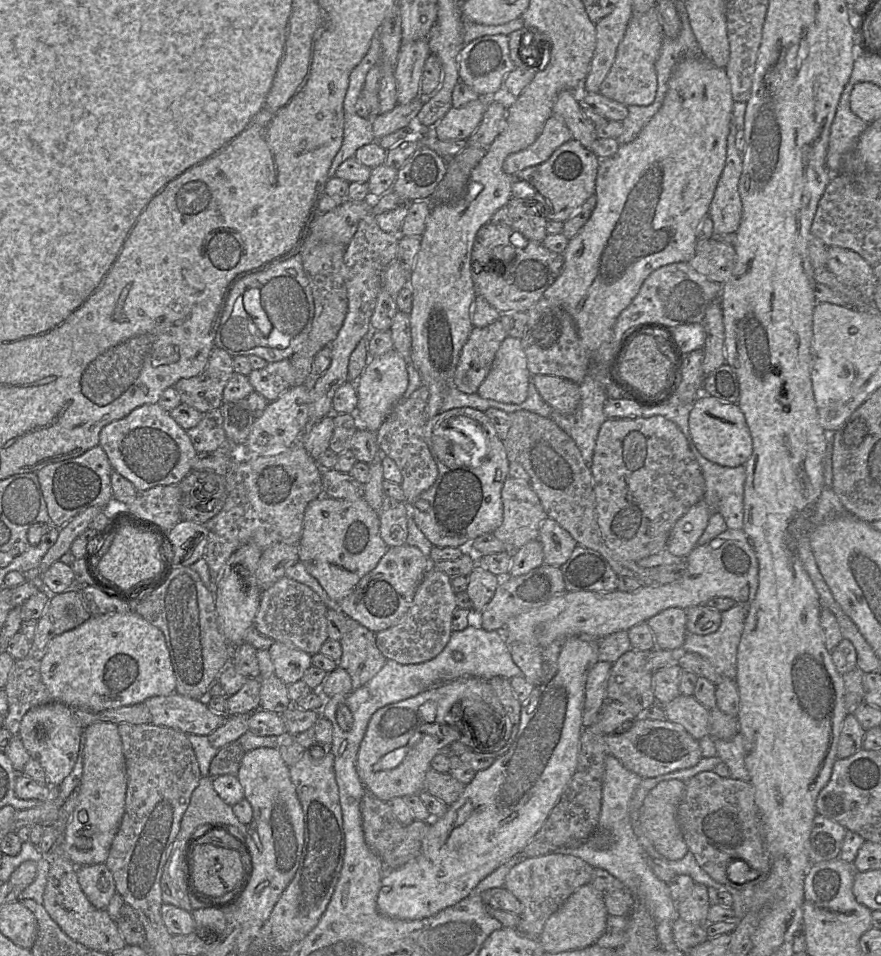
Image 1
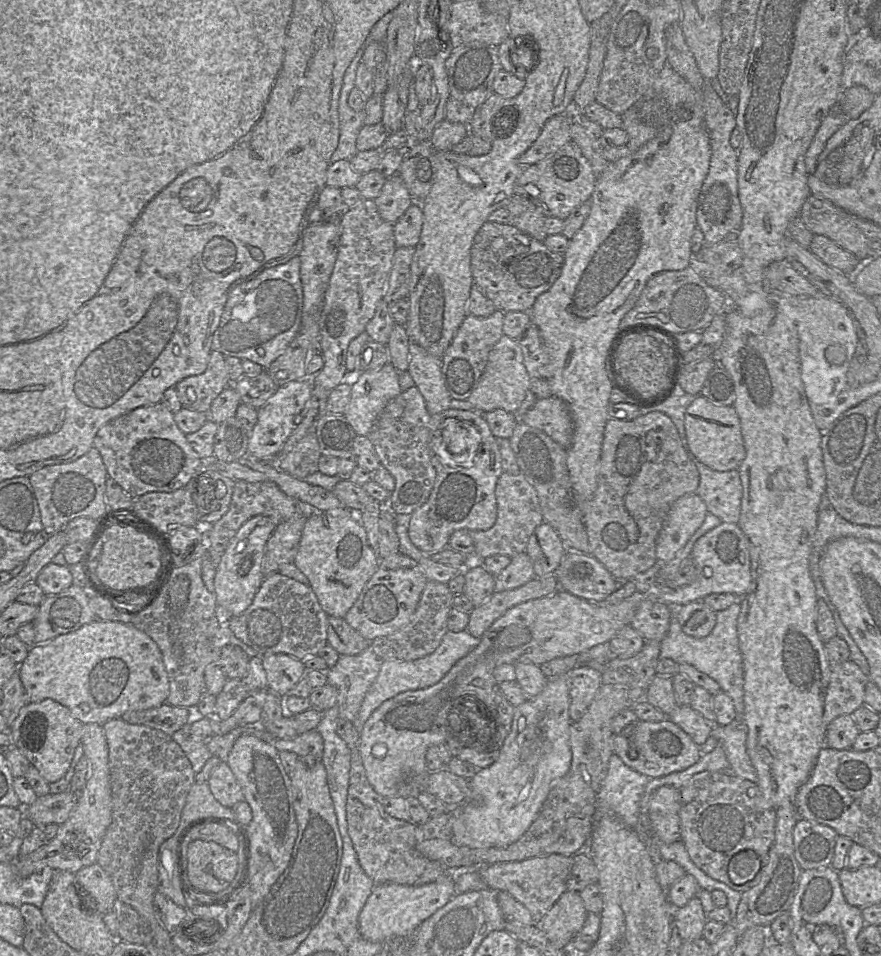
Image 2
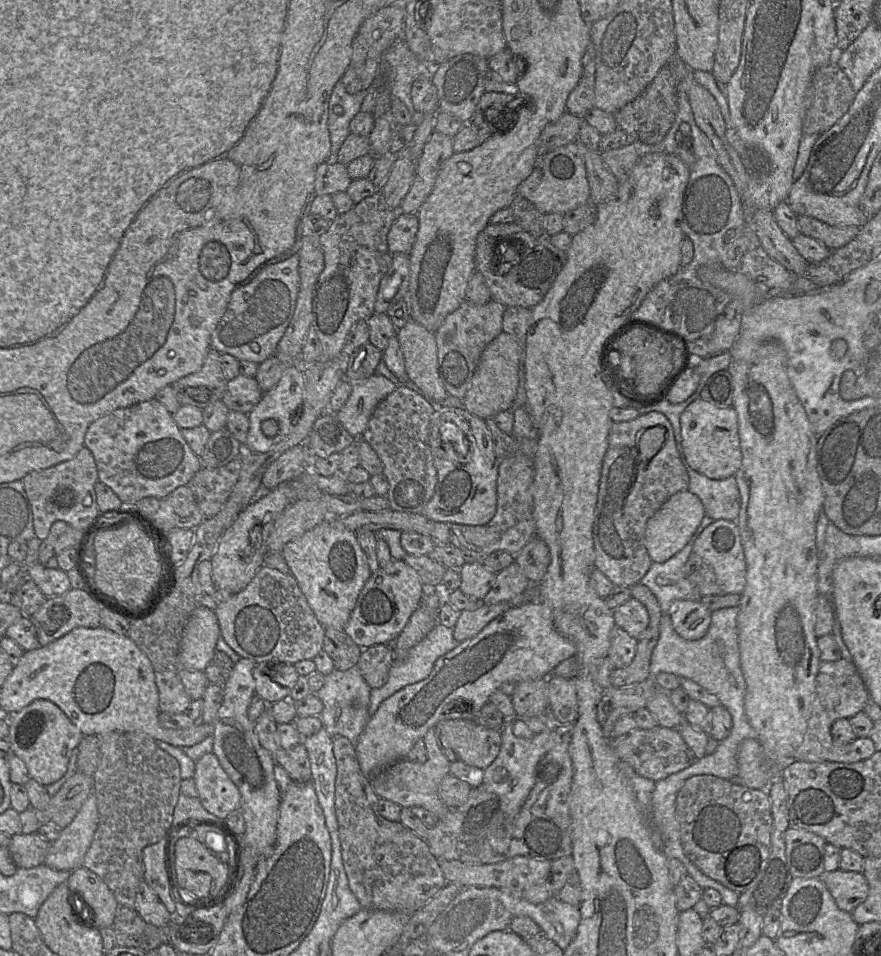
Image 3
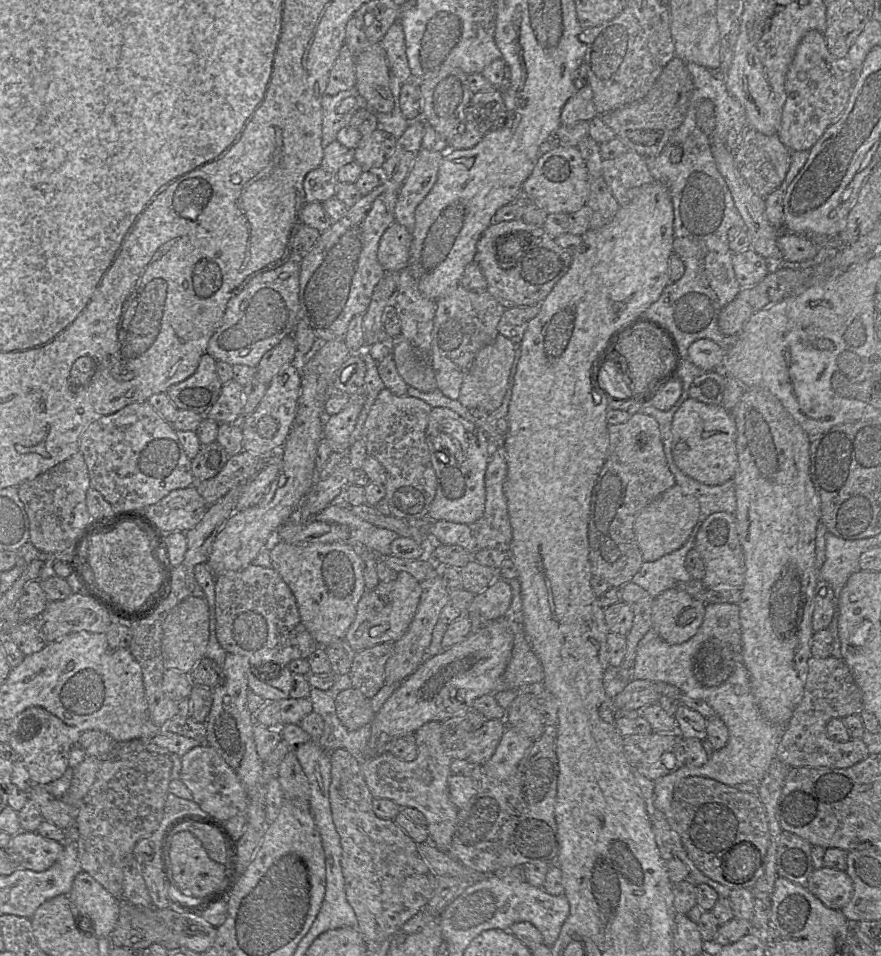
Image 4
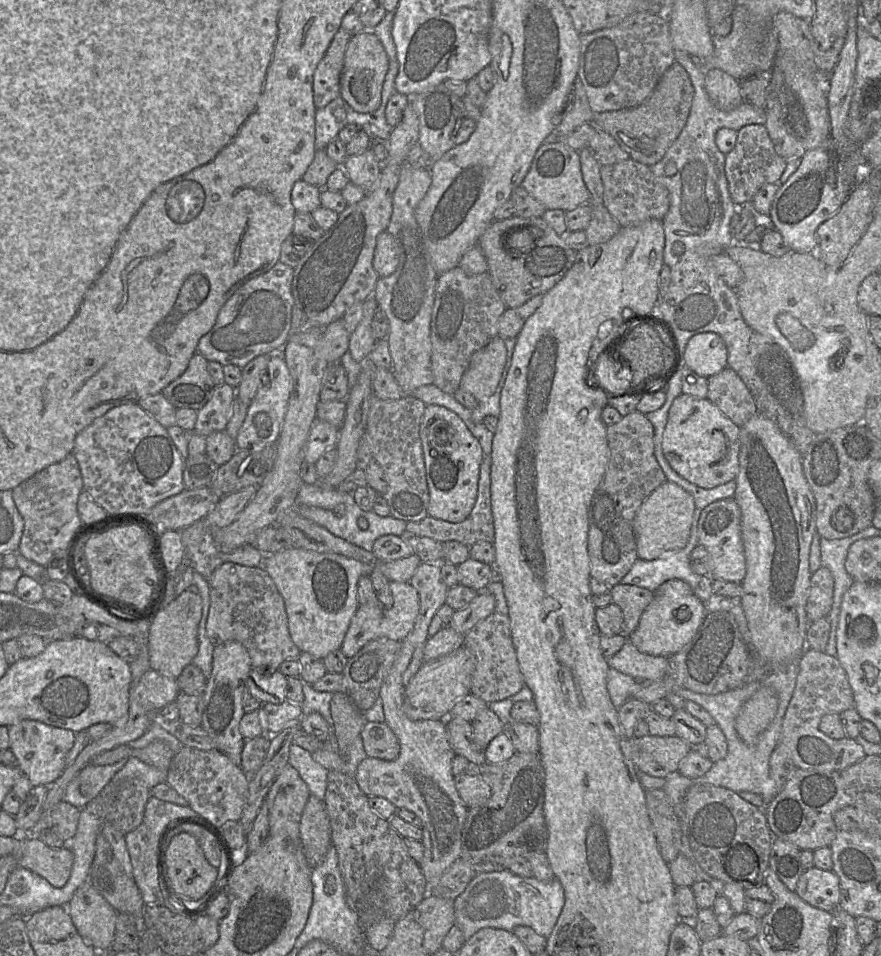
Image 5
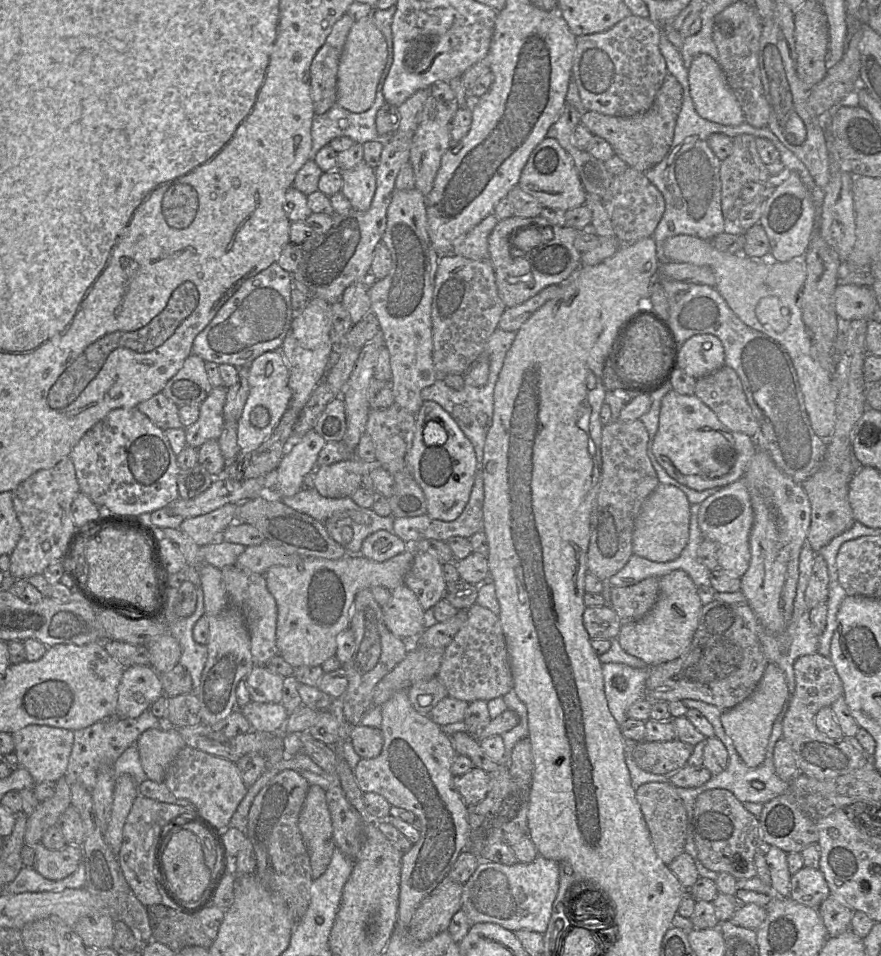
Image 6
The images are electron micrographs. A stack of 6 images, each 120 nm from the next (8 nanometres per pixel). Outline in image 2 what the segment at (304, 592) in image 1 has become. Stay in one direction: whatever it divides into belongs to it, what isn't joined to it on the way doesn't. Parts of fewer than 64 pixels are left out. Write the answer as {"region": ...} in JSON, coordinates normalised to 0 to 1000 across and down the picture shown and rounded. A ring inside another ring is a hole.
{"region":[[[317,598],[300,604],[286,631],[257,653],[260,666],[267,666],[292,682],[292,686],[325,684],[345,691],[359,686],[371,674],[371,645],[351,612]]]}

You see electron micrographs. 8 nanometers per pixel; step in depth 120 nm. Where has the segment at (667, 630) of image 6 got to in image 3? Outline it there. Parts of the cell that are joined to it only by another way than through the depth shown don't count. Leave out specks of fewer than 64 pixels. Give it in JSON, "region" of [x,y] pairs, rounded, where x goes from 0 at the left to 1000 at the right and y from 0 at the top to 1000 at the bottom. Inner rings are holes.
{"region":[[[766,629],[758,643],[766,661],[779,671],[798,667],[807,652],[807,640],[796,629]]]}

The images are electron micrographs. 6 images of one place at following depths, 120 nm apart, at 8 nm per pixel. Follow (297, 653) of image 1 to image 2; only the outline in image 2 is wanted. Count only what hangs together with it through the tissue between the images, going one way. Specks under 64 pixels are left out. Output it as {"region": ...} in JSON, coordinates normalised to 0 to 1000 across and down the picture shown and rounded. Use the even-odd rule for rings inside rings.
{"region":[[[325,684],[300,685],[296,688],[303,708],[303,721],[318,728],[323,728],[333,721],[348,703],[343,690]]]}

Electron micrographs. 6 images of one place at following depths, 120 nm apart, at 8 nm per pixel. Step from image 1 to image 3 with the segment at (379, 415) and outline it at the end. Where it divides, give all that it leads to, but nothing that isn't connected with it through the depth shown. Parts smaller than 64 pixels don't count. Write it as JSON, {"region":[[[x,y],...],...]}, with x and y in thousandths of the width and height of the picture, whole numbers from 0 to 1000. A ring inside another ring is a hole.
{"region":[[[425,391],[400,402],[400,410],[392,424],[381,432],[389,447],[402,458],[411,458],[417,444],[430,422],[448,408],[438,394]]]}

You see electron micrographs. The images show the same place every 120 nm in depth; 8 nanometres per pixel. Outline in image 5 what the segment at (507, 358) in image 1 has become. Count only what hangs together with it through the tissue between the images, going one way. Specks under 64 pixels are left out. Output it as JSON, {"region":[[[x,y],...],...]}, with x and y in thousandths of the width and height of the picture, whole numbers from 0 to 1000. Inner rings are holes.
{"region":[[[564,350],[536,371],[521,406],[532,410],[541,418],[556,415],[564,407],[574,377],[572,355]]]}

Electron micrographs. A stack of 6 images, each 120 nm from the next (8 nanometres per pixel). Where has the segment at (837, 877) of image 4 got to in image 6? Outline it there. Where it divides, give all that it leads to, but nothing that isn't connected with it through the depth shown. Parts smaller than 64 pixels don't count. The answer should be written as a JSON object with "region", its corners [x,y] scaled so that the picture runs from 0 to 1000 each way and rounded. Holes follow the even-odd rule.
{"region":[[[913,906],[899,915],[897,938],[904,944],[928,950],[942,936],[941,926],[931,909]]]}

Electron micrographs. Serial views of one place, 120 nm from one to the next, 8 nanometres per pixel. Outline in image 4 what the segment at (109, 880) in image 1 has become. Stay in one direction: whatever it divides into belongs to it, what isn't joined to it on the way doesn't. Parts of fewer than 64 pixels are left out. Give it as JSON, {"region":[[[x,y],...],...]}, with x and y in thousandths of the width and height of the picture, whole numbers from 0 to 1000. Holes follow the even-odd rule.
{"region":[[[95,911],[85,917],[77,940],[87,972],[94,968],[99,973],[94,977],[103,975],[110,981],[126,979],[135,960],[136,940]]]}

